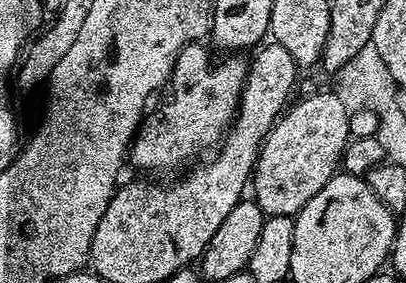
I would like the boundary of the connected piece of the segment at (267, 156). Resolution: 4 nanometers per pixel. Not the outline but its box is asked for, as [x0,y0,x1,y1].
[252,91,351,215]

